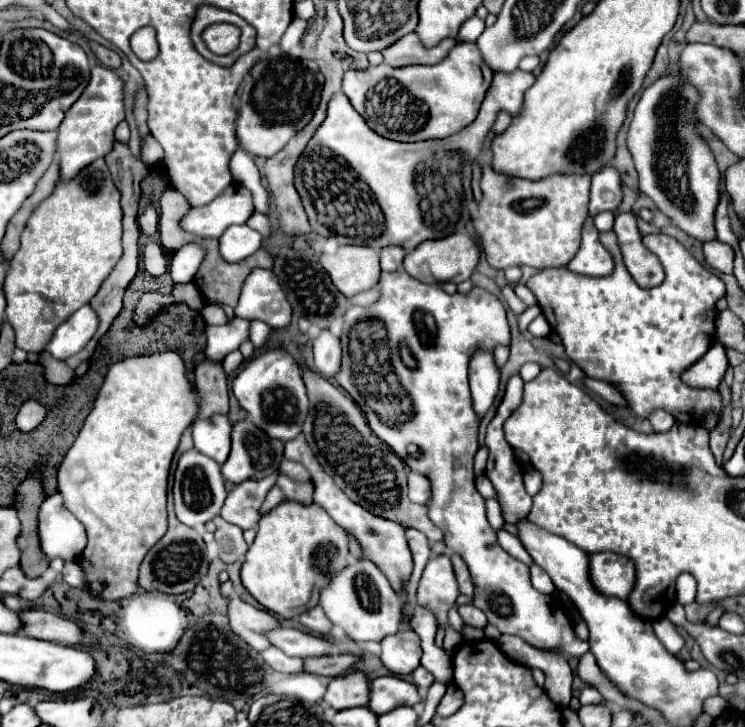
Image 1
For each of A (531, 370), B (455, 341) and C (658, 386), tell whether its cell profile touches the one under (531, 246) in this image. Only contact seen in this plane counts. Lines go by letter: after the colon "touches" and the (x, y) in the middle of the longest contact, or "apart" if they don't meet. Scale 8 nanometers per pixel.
A: apart
B: apart
C: touches (550, 267)

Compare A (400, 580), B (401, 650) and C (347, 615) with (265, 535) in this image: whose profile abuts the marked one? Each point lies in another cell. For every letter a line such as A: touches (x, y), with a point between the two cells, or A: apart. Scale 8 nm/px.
A: touches (331, 517)
B: apart
C: touches (328, 580)

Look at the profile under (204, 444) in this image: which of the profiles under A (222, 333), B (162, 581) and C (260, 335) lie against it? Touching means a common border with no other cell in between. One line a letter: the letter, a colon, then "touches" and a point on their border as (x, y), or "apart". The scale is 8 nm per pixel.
A: apart
B: touches (191, 437)
C: apart

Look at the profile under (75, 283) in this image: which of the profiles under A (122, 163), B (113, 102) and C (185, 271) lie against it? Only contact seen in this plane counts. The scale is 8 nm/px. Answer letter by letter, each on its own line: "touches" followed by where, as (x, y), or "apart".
A: touches (115, 186)
B: touches (80, 170)
C: apart

